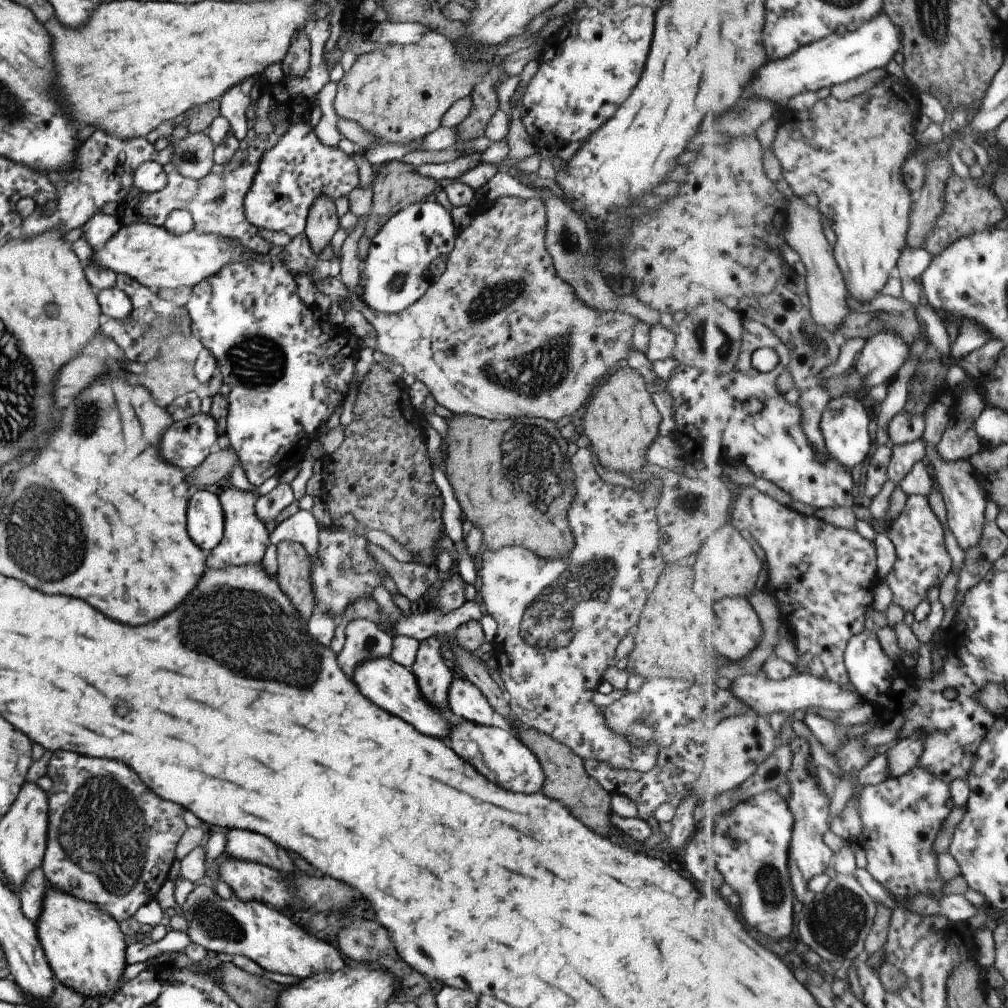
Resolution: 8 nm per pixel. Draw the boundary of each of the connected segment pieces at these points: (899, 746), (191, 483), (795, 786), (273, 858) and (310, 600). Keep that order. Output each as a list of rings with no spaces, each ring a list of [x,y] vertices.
[[[926,734],[912,735],[890,746],[890,773],[892,778],[913,772],[920,764],[926,750]]]
[[[215,447],[199,466],[185,472],[185,483],[191,492],[203,488],[203,486],[215,484],[227,476],[237,460],[236,454],[231,448],[221,450]]]
[[[796,736],[793,737],[791,744],[794,751],[794,760],[788,775],[791,794],[787,800],[796,818],[796,827],[792,835],[790,876],[793,878],[793,887],[794,892],[797,894],[797,899],[802,904],[805,904],[815,894],[809,891],[809,882],[815,876],[823,874],[826,868],[834,862],[835,853],[823,840],[825,832],[830,830],[829,804],[831,804],[831,800],[819,788],[818,779],[815,782],[809,776],[809,772],[807,772],[807,760],[812,761],[809,755],[809,744]]]
[[[229,830],[225,836],[225,848],[221,856],[254,861],[259,865],[269,866],[272,870],[279,870],[281,874],[295,872],[293,860],[287,856],[287,852],[271,844],[265,836],[245,830]]]
[[[280,541],[277,549],[276,584],[281,593],[288,597],[293,609],[307,621],[315,608],[315,593],[312,592],[311,556],[301,544]]]

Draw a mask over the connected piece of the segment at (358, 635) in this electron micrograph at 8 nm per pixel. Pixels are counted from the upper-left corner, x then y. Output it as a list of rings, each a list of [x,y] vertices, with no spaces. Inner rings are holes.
[[[353,619],[345,626],[345,643],[336,655],[337,667],[345,677],[351,677],[354,669],[363,662],[389,657],[392,650],[392,638],[369,619]]]

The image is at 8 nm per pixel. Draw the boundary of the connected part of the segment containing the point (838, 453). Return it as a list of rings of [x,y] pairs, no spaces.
[[[845,394],[839,399],[832,399],[825,410],[821,422],[821,431],[824,435],[830,456],[841,465],[856,471],[863,460],[871,452],[871,418],[865,412],[859,396]]]

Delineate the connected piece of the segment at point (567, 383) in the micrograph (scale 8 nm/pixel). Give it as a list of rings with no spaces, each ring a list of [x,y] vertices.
[[[499,197],[493,201],[485,202],[481,207],[473,212],[473,218],[461,230],[457,231],[456,240],[453,242],[453,249],[449,254],[445,271],[431,284],[427,291],[407,309],[397,312],[397,314],[375,313],[364,305],[360,298],[351,291],[341,290],[341,297],[349,300],[350,306],[361,313],[363,318],[371,324],[375,331],[375,347],[382,355],[392,356],[395,364],[399,364],[402,370],[413,375],[417,382],[423,383],[429,395],[433,397],[435,403],[443,406],[449,412],[459,414],[475,414],[481,418],[489,420],[505,420],[505,418],[517,418],[517,416],[541,416],[547,421],[559,421],[569,414],[575,414],[588,402],[597,386],[601,385],[606,376],[606,368],[615,370],[622,360],[628,358],[632,348],[632,337],[634,329],[639,321],[632,315],[626,314],[624,309],[618,311],[607,311],[597,314],[591,308],[583,306],[571,292],[571,288],[557,278],[549,254],[544,246],[546,232],[545,206],[537,198],[522,200],[515,197]]]

